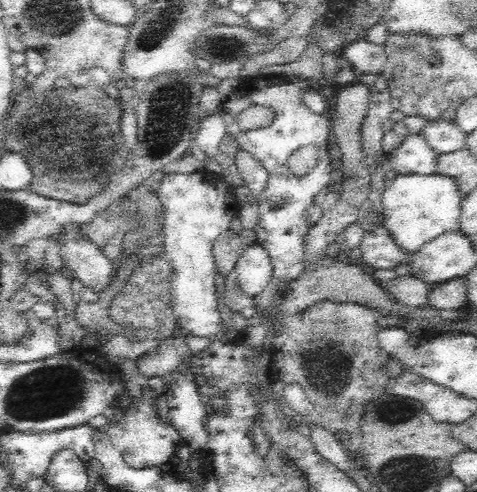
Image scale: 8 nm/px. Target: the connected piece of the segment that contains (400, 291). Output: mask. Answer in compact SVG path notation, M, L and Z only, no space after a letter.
M415 275L398 276L391 282L381 282L381 287L389 292L391 298L401 307L425 307L430 291L429 283L423 282Z

